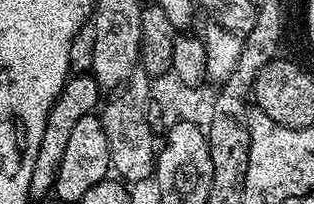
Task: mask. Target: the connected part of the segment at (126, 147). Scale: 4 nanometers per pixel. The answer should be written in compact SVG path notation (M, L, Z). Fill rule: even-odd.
M137 70L123 83L123 87L114 93L111 101L104 103L99 112L102 129L105 130L106 141L112 169L124 181L139 180L154 171L155 134L148 125L147 107L151 101L152 77L146 72Z

